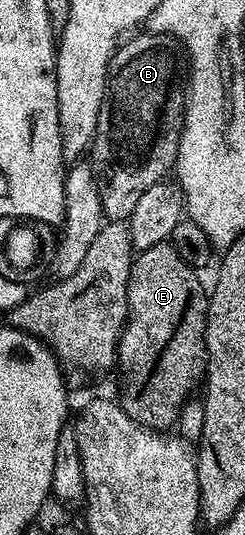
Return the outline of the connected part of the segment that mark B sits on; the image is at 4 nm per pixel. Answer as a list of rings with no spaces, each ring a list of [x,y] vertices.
[[[136,33],[134,36],[131,36],[136,36],[136,38],[131,38],[128,42],[126,39],[126,41],[116,49],[114,56],[111,58],[111,62],[107,65],[107,83],[105,84],[105,92],[103,93],[101,116],[97,120],[95,141],[92,142],[89,147],[89,162],[94,169],[96,178],[99,179],[99,195],[103,198],[103,212],[104,215],[111,220],[130,219],[133,208],[137,208],[137,200],[141,200],[143,193],[147,191],[148,188],[153,188],[153,184],[164,181],[164,179],[174,171],[175,161],[177,160],[177,148],[179,147],[181,131],[183,130],[183,117],[185,116],[185,108],[187,107],[185,75],[189,70],[189,59],[183,49],[182,42],[178,42],[171,34],[146,33],[147,34]]]

